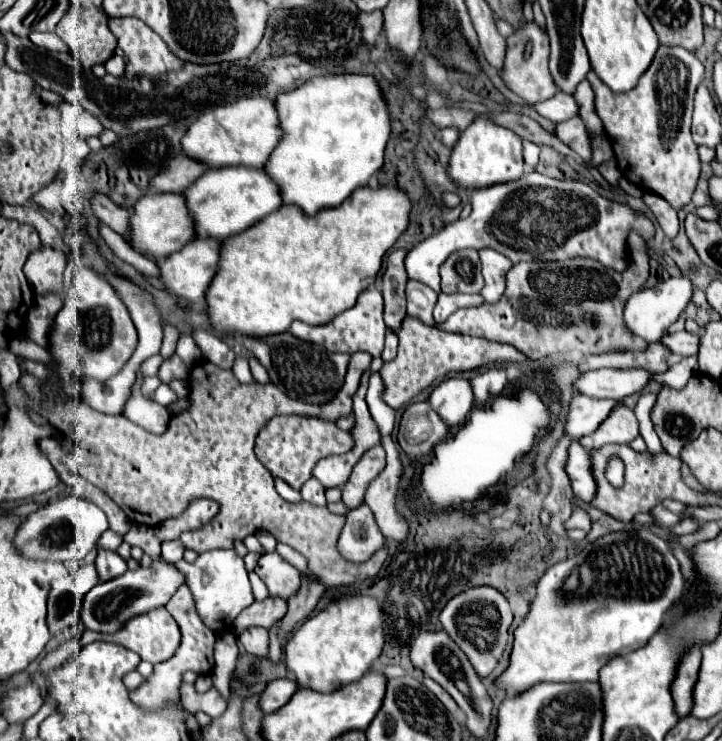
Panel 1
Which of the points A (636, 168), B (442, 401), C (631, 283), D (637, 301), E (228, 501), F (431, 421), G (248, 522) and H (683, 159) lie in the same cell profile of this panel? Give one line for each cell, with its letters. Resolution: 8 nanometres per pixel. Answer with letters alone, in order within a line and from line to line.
A H
B
C
D
E G
F

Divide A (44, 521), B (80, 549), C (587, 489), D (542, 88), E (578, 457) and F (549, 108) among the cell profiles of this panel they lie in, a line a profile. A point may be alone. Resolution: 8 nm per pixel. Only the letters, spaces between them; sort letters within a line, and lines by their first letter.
A B
C E
D
F

